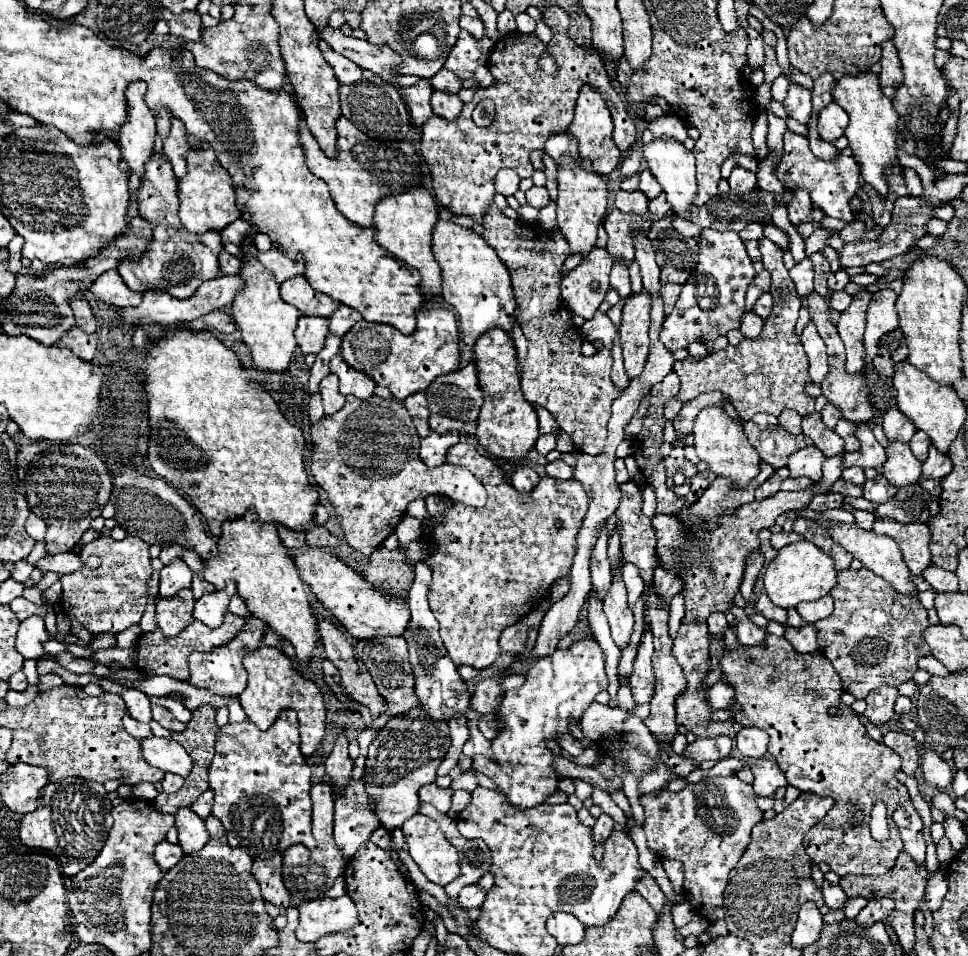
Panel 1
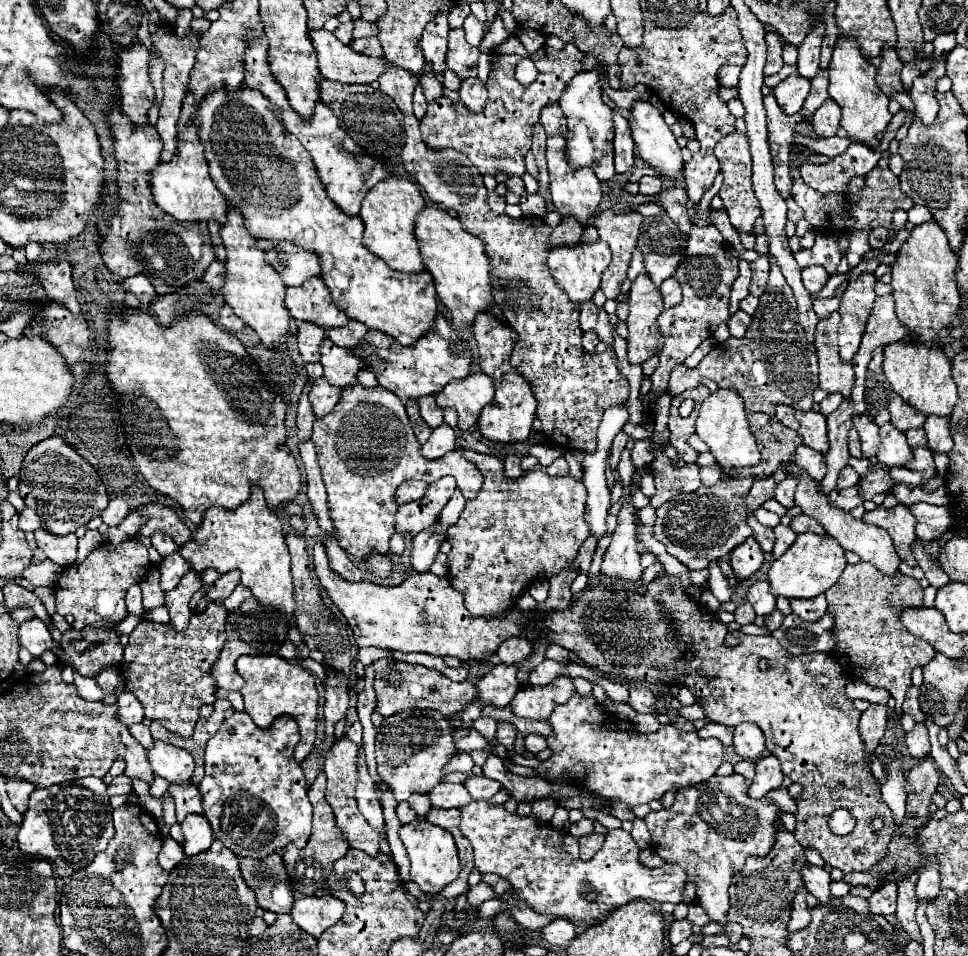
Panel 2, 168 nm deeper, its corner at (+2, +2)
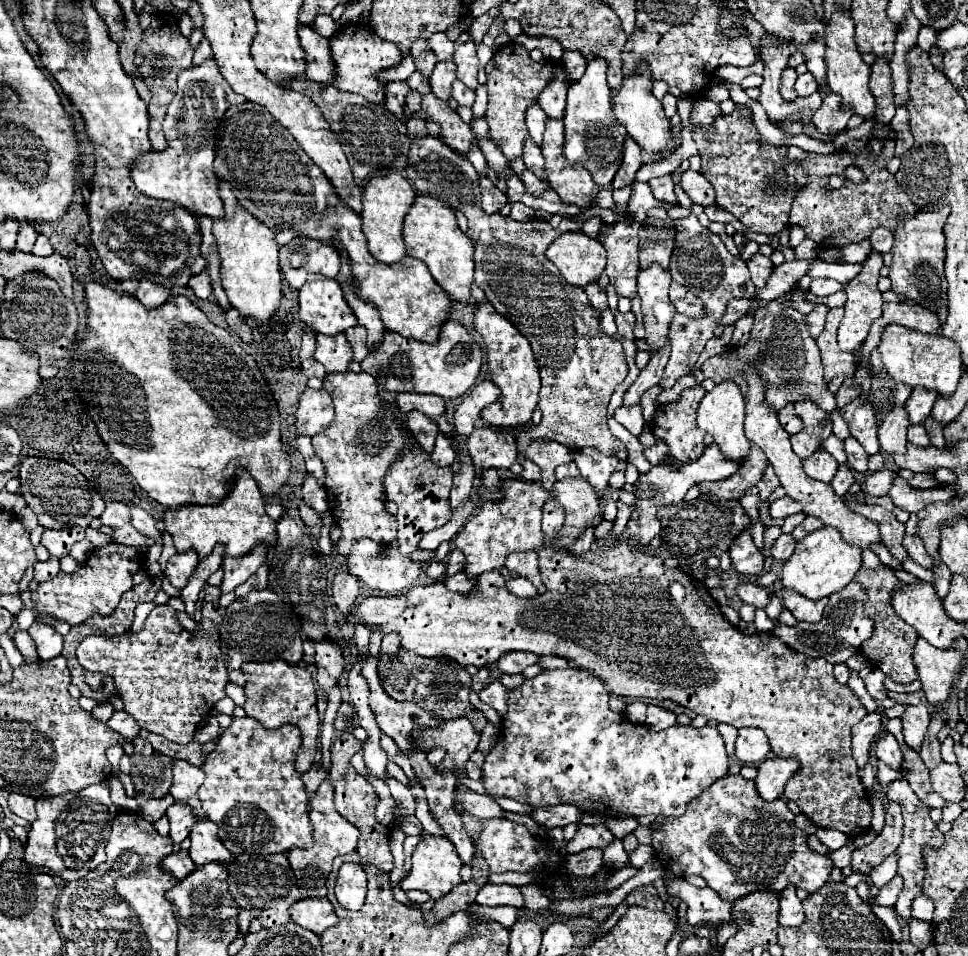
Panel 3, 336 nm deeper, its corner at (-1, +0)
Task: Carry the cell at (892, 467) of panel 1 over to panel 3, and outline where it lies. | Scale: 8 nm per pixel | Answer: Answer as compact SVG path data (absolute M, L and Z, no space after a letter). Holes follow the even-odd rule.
M893 407L879 427L879 443L887 453L903 453L907 445L907 411L905 407Z

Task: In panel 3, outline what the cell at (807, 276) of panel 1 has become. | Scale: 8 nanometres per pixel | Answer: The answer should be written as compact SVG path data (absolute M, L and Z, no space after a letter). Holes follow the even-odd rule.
M813 279L813 281L811 281L811 287L809 287L809 291L811 291L813 295L819 295L819 297L837 293L837 291L841 291L841 289L843 289L843 285L841 285L839 281L835 281L835 279Z

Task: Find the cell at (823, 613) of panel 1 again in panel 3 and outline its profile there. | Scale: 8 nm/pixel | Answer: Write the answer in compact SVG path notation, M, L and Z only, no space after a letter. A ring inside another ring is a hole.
M783 589L783 607L789 609L797 621L817 623L823 615L825 605L827 605L827 599L811 601L811 599L799 595L795 589Z

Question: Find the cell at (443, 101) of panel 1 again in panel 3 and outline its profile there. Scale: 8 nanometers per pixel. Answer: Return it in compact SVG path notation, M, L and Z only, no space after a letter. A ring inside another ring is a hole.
M419 37L419 39L415 39L411 43L411 57L413 57L417 69L421 69L421 73L425 77L431 77L437 59L435 59L435 55L433 55L433 51L431 51L431 47L429 47L425 37Z

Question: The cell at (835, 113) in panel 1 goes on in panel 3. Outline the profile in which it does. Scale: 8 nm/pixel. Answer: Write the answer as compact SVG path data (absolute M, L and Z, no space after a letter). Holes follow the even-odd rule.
M827 91L823 95L823 105L813 115L813 125L821 133L835 133L835 131L841 131L847 127L849 117L851 117L851 111L843 109L841 97Z

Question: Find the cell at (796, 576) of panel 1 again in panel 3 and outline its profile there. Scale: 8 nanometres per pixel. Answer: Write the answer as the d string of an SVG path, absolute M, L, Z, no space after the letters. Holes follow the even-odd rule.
M821 527L801 541L797 541L795 555L783 565L783 587L791 587L805 595L807 599L823 599L831 593L837 593L845 585L849 585L855 573L861 569L861 549L843 541L841 533L833 527Z

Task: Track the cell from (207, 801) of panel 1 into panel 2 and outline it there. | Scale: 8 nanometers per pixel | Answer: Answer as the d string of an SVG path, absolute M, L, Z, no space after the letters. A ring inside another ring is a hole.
M172 783L168 793L174 797L178 823L188 813L198 813L198 815L204 813L204 809L202 809L202 793L198 791L196 785L192 785L192 783Z

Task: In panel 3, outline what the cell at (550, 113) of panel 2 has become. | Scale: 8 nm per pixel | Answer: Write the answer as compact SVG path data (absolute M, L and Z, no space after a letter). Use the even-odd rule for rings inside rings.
M559 69L555 73L555 77L549 81L549 85L543 89L539 99L537 99L541 109L547 113L547 117L553 117L553 119L561 119L563 117L567 89L569 89L569 83L565 79L565 73Z

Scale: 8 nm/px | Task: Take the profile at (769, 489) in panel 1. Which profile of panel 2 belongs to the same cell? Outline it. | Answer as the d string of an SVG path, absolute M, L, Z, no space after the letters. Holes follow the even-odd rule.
M776 471L772 477L764 477L764 479L756 479L750 493L748 493L748 513L752 513L754 509L758 509L760 505L764 505L764 501L774 497L774 489L776 485L786 477L784 471Z

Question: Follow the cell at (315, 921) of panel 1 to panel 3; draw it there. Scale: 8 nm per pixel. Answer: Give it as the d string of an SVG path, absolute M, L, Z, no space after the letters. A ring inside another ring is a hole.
M327 897L301 899L293 903L289 913L291 913L293 923L313 931L315 935L321 935L327 927L333 927L337 923L337 915Z

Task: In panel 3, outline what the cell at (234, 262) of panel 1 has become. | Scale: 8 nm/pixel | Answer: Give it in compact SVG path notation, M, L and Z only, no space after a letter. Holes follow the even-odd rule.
M201 271L199 275L193 275L187 285L193 289L197 299L213 297L213 289L211 289L211 283L209 283L209 271Z

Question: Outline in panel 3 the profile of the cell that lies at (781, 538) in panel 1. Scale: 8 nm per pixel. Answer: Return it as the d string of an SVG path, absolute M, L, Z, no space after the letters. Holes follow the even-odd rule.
M783 533L775 543L773 543L773 547L771 547L771 555L777 559L777 561L787 561L791 555L793 555L793 551L795 551L795 539L793 539L793 535L787 535L787 533Z

